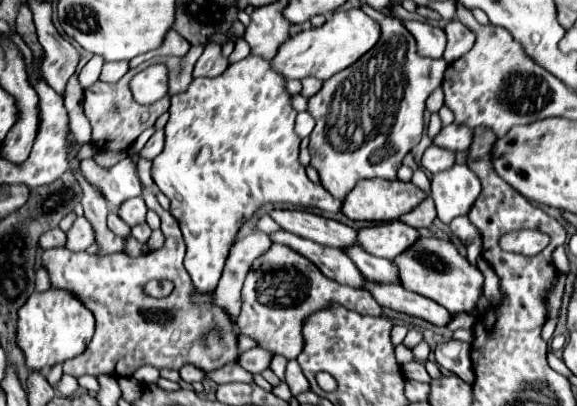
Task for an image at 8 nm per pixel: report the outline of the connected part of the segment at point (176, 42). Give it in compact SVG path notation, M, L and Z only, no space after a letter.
M171 29L171 31L165 35L165 41L163 41L161 47L153 49L153 51L149 51L149 53L143 53L143 55L139 55L139 57L135 57L135 59L131 59L131 61L129 61L129 67L137 67L137 65L141 65L143 61L149 61L149 59L153 59L153 57L157 57L157 55L183 55L183 53L187 53L187 51L189 51L187 39L183 39L177 31Z

